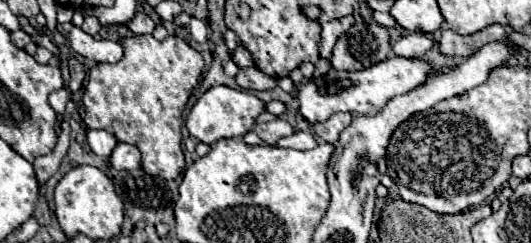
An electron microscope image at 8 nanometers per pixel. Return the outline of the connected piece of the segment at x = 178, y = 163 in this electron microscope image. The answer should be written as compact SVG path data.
M133 36L121 40L121 46L125 50L123 58L117 64L97 64L89 72L89 82L83 92L83 106L85 116L83 122L89 130L99 128L115 134L117 142L133 144L141 150L141 166L147 174L159 176L165 180L175 180L185 166L183 150L181 150L183 129L183 108L193 92L193 84L199 82L203 72L203 56L191 48L187 42L183 42L177 36L169 36L163 42L157 42L153 36Z

